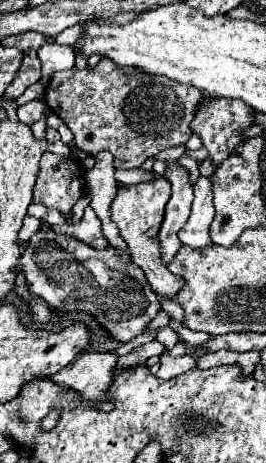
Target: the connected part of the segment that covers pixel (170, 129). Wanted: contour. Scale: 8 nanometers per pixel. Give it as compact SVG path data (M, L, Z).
M100 60L100 64L88 72L84 70L64 70L56 72L46 88L46 104L64 124L72 130L78 150L96 156L108 150L114 156L114 168L138 168L146 158L156 156L164 148L182 146L192 136L190 122L194 118L196 106L202 100L202 92L188 84L176 80L166 80L164 76L144 76L144 72L132 72L132 68L116 68L110 60Z

